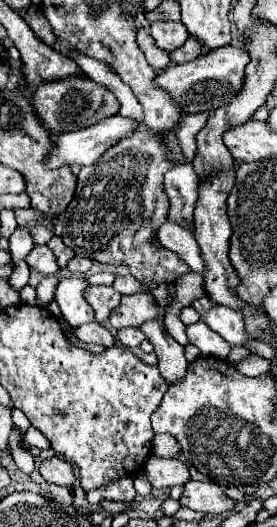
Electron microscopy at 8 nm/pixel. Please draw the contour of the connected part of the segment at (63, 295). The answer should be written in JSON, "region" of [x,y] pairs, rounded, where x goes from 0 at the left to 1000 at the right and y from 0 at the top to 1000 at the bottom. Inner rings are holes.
{"region":[[[260,524],[245,531],[217,531],[209,546],[202,546],[202,573],[217,577],[224,600],[231,607],[267,622],[267,619],[296,619],[310,611],[339,607],[339,592],[318,581],[318,573],[296,562],[296,550],[282,546],[282,539],[318,539],[303,528]],[[224,539],[245,539],[224,546]]]}

